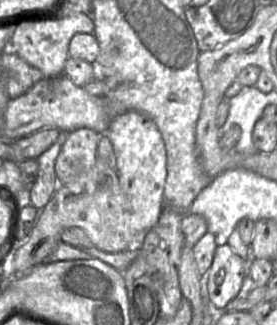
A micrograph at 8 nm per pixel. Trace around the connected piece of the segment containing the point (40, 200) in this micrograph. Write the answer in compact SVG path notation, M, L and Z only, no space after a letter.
M61 131L56 142L37 158L38 175L29 187L31 204L37 209L42 209L57 189L55 161L69 133Z

